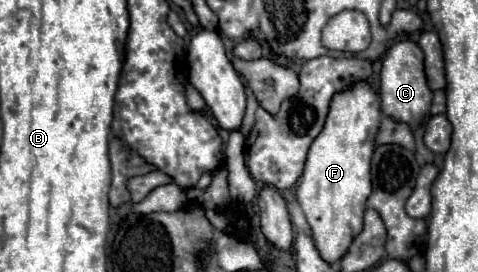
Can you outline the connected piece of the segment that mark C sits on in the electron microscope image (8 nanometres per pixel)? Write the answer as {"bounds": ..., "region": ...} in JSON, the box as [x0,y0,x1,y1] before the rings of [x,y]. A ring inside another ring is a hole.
{"bounds":[380,40,432,126],"region":[[[400,40],[392,44],[382,58],[382,70],[380,70],[380,98],[384,114],[398,122],[406,122],[408,126],[414,126],[428,114],[430,96],[432,90],[426,84],[422,48],[414,40]]]}

